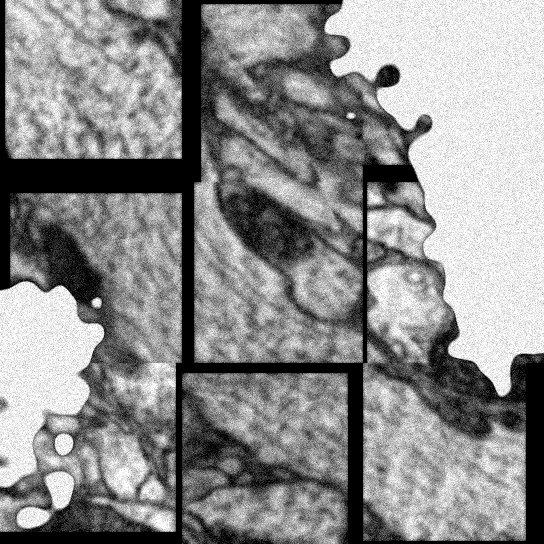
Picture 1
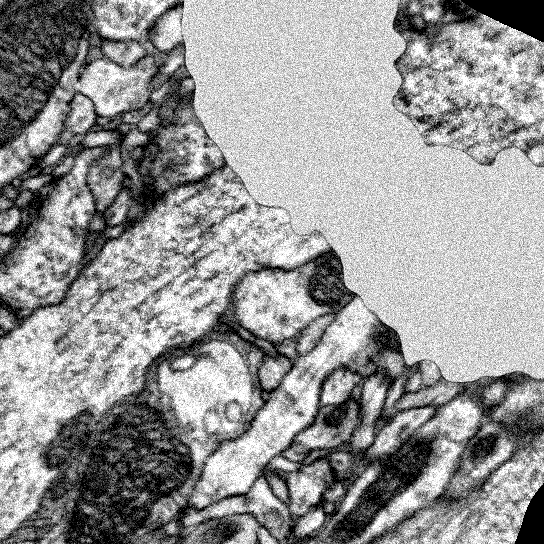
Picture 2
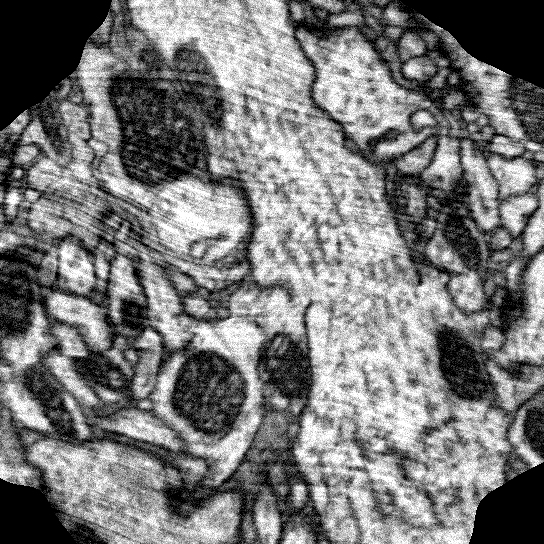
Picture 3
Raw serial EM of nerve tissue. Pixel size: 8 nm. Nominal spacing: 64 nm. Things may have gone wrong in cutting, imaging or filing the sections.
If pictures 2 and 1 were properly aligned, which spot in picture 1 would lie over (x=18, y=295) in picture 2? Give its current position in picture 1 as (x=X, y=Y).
(x=343, y=529)

